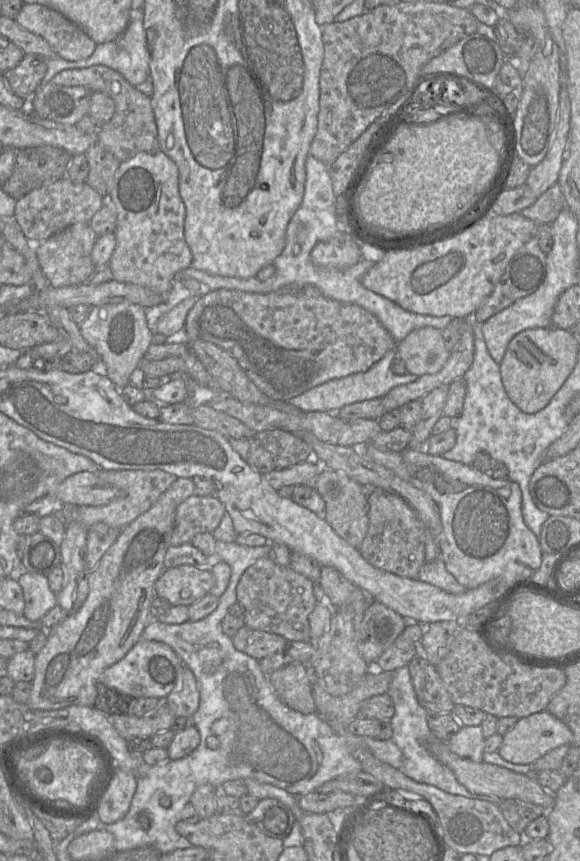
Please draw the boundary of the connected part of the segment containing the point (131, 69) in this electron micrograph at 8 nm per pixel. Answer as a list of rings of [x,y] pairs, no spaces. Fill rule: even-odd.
[[[144,6],[137,10],[131,9],[131,21],[124,33],[113,41],[97,44],[94,53],[87,59],[79,61],[68,61],[60,57],[49,59],[47,72],[42,80],[42,85],[51,82],[52,78],[63,70],[83,69],[95,65],[103,65],[117,71],[134,87],[145,82],[150,76],[150,66],[145,28],[142,32],[143,17]]]

